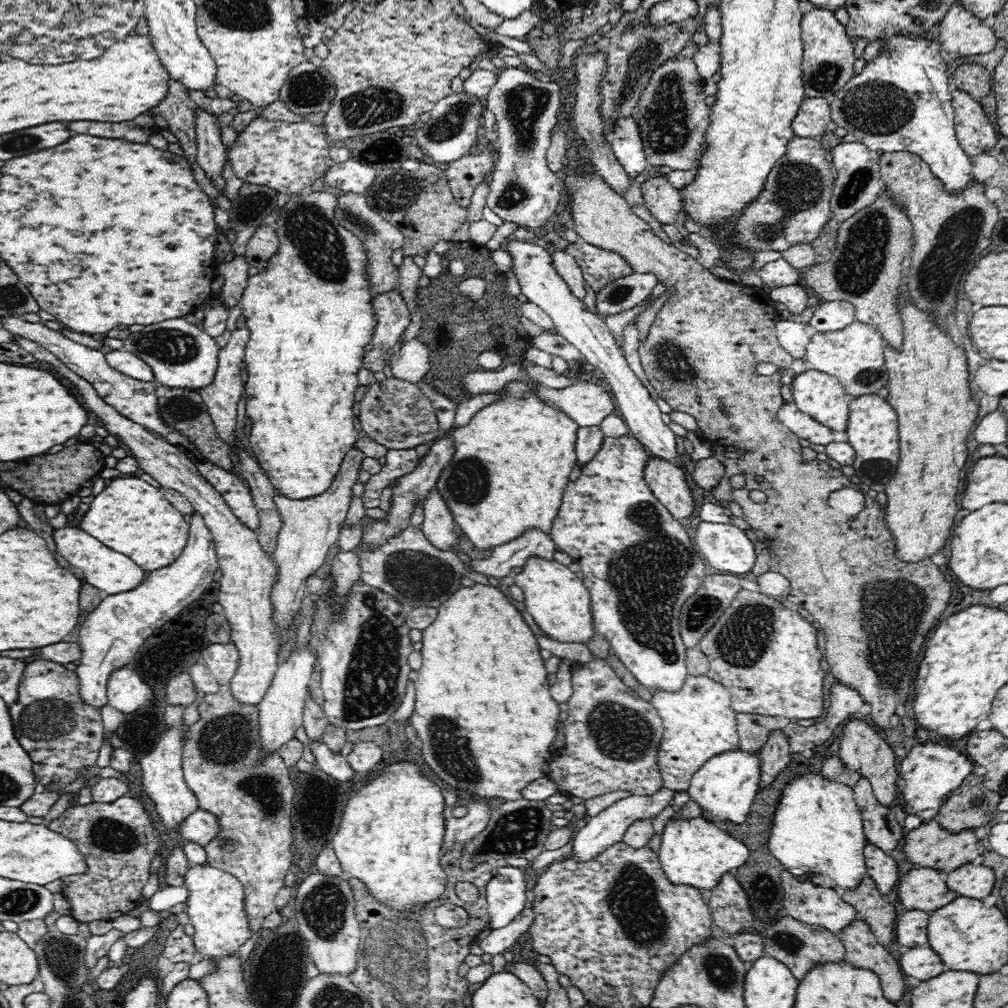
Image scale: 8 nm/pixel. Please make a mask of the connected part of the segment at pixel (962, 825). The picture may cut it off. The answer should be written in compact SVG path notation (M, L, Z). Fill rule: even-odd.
M972 773L963 780L960 788L952 792L952 796L948 796L948 800L944 802L942 808L940 808L935 816L935 819L944 830L956 834L956 832L966 830L966 828L980 828L980 826L984 826L998 812L996 806L1000 802L1000 795L986 788L983 780L983 776Z

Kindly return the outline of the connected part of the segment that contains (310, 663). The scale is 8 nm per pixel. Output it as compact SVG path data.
M307 644L299 651L290 654L288 660L278 666L268 692L258 704L258 721L260 721L260 743L262 755L277 751L285 742L294 738L294 732L303 724L303 708L308 694L308 686L312 681L310 675L318 664L318 657Z

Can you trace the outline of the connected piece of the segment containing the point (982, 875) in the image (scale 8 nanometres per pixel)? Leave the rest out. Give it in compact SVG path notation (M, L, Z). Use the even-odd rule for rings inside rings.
M968 863L950 872L945 878L950 890L968 898L980 900L988 896L994 888L994 872L984 864L972 866Z

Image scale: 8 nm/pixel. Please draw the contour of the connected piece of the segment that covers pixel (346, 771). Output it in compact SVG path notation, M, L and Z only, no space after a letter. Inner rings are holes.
M310 741L309 747L322 772L342 782L356 780L357 773L352 770L346 757L340 753L332 753L324 741Z

